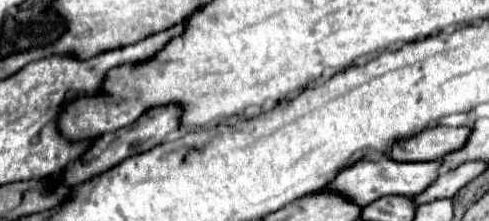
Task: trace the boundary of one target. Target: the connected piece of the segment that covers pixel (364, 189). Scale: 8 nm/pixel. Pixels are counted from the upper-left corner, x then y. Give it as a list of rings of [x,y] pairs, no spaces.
[[[381,157],[379,161],[361,161],[357,167],[349,167],[349,171],[343,171],[343,175],[337,175],[333,179],[333,187],[341,187],[341,191],[349,191],[353,199],[357,199],[361,205],[367,205],[375,199],[385,197],[385,191],[395,191],[397,195],[419,195],[429,185],[433,185],[439,177],[441,161],[429,161],[429,163],[403,163],[395,161],[391,157]]]

